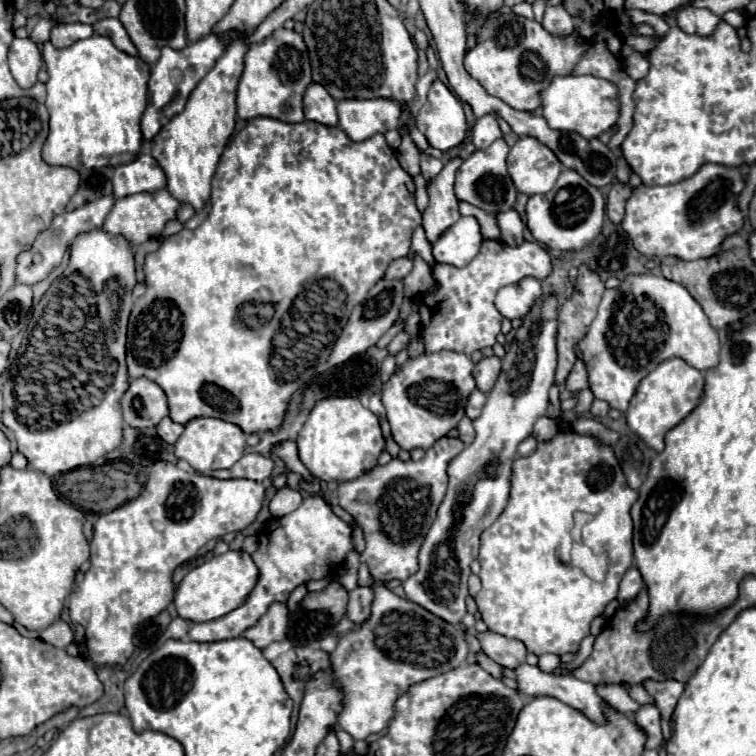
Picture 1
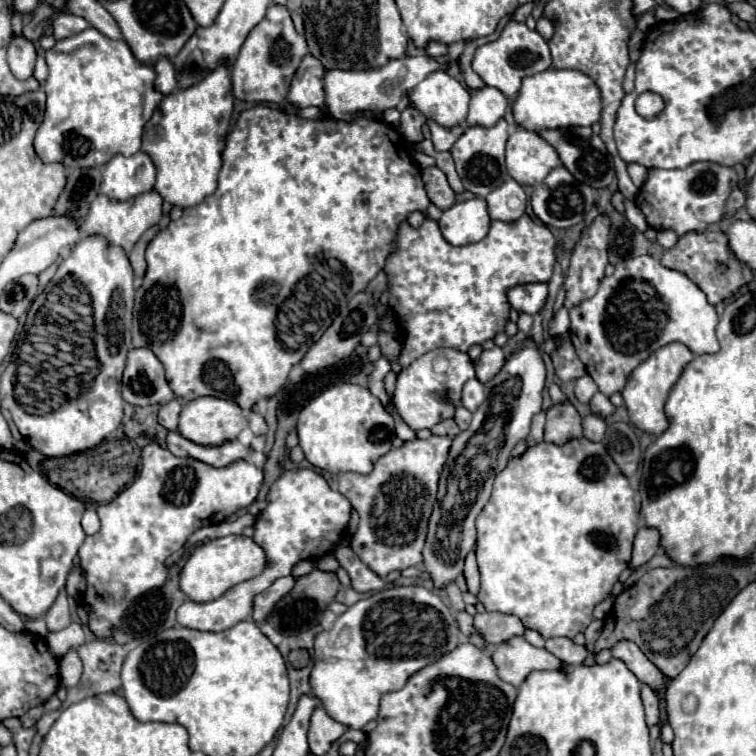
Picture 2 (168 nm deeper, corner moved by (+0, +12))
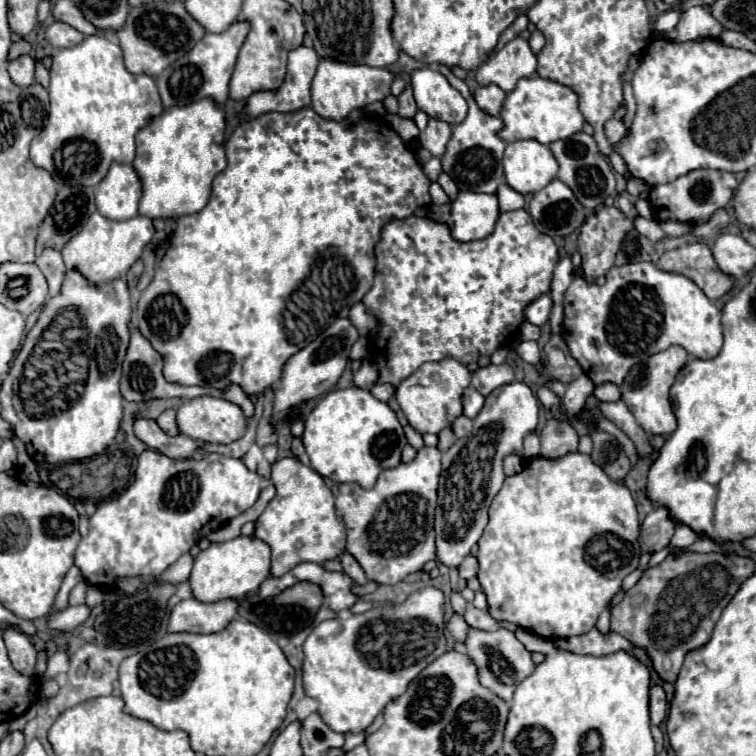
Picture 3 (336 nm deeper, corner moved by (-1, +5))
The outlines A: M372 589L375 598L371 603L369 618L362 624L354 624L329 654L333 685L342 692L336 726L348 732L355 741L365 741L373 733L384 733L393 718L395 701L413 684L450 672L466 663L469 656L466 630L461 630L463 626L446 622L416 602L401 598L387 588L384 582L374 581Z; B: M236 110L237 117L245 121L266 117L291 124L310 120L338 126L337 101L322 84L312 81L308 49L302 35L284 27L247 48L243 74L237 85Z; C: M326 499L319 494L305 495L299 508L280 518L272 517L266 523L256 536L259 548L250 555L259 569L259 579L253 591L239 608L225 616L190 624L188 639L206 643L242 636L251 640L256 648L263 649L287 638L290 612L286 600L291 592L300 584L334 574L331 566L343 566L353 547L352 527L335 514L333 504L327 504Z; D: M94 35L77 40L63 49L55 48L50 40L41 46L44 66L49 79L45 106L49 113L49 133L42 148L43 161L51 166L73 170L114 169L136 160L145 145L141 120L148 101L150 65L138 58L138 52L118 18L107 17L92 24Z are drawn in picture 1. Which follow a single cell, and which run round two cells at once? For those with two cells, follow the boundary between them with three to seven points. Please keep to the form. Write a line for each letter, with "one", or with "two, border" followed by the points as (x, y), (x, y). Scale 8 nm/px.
A: one
B: two, border (312, 81), (302, 93), (302, 111), (306, 119)
C: two, border (285, 602), (273, 601), (257, 621), (242, 635)
D: two, border (95, 34), (105, 35), (119, 49), (128, 55), (137, 57)

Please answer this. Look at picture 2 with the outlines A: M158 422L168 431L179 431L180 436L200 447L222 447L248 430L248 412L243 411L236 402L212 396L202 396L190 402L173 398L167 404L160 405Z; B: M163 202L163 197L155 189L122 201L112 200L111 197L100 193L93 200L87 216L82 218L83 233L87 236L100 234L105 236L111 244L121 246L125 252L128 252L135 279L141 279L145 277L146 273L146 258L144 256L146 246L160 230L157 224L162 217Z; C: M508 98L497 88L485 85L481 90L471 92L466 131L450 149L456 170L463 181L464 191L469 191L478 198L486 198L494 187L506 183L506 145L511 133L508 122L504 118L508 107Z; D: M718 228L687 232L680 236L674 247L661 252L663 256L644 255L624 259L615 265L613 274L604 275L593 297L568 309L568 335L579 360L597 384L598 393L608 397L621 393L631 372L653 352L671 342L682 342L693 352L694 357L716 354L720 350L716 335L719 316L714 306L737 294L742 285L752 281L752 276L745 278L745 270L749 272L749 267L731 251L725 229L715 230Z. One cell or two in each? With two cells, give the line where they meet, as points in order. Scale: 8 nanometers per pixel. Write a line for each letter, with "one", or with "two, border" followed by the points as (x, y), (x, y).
A: two, border (183, 402), (178, 415), (178, 430)
B: two, border (156, 225), (149, 227), (138, 238), (129, 253)
C: two, border (502, 119), (499, 119), (490, 127), (466, 127)
D: two, border (659, 257), (660, 262), (666, 267), (684, 273), (704, 293), (713, 307)

